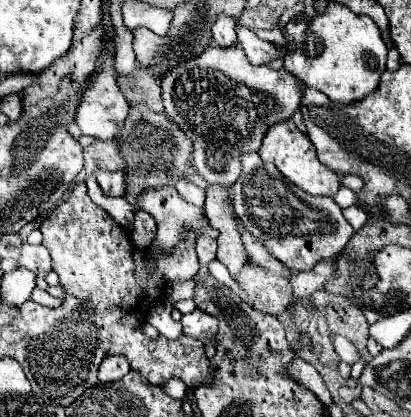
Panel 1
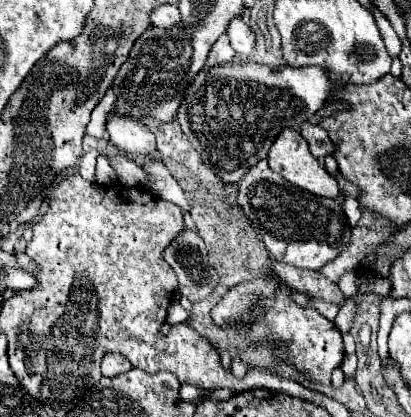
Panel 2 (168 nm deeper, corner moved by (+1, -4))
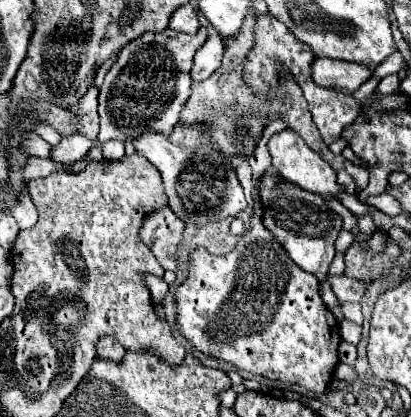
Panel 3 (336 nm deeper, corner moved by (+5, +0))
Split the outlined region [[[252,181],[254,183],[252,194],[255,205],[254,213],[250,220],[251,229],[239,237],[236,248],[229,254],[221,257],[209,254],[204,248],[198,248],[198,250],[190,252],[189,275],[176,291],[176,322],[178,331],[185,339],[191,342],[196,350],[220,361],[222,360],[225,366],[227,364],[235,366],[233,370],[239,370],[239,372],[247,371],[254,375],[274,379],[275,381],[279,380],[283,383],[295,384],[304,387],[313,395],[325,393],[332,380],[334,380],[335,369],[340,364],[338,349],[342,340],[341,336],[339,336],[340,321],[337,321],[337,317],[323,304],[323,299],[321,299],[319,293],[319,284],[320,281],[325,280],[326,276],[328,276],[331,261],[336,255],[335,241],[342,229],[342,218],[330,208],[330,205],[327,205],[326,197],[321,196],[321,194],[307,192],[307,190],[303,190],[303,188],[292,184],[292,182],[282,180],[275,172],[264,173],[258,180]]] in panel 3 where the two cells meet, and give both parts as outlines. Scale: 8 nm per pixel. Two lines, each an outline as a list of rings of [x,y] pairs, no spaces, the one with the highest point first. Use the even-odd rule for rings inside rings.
[[[275,172],[261,175],[258,179],[258,193],[264,229],[271,232],[299,268],[320,281],[325,280],[336,255],[335,241],[342,229],[341,216],[327,205],[326,197],[282,180]]]
[[[252,180],[254,213],[251,229],[239,237],[236,248],[225,256],[209,254],[204,248],[190,252],[189,275],[176,291],[178,331],[192,346],[223,361],[223,365],[235,366],[233,370],[247,371],[304,387],[311,394],[325,393],[340,364],[339,322],[328,310],[319,293],[320,280],[299,268],[271,232],[262,225],[262,209],[259,203],[258,180]]]

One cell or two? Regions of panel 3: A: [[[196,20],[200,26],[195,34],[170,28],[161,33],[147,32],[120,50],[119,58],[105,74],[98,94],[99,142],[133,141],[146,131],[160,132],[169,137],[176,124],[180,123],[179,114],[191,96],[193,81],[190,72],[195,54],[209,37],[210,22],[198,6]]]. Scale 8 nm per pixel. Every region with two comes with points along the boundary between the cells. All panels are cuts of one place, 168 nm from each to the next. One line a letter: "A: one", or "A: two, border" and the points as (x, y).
A: one

